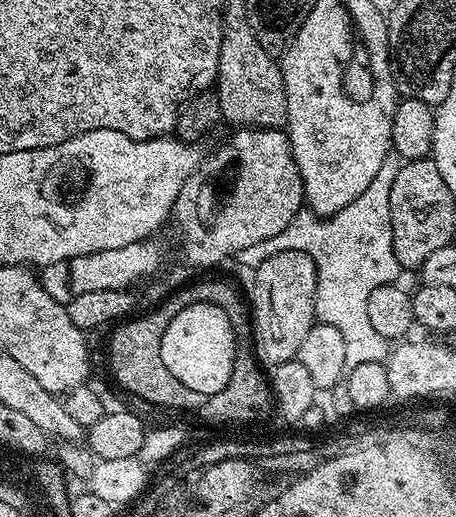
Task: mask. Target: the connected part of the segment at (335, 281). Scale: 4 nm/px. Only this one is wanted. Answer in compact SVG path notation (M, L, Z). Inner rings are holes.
M390 155L382 163L374 181L354 203L342 207L333 217L319 218L311 211L301 211L274 239L262 239L254 247L246 247L235 255L235 264L245 265L248 271L262 264L278 251L302 251L310 255L316 268L316 319L321 325L338 327L346 339L346 370L362 363L387 361L390 341L378 335L366 317L367 299L375 288L393 284L402 268L391 246L391 223L388 196L401 158Z

